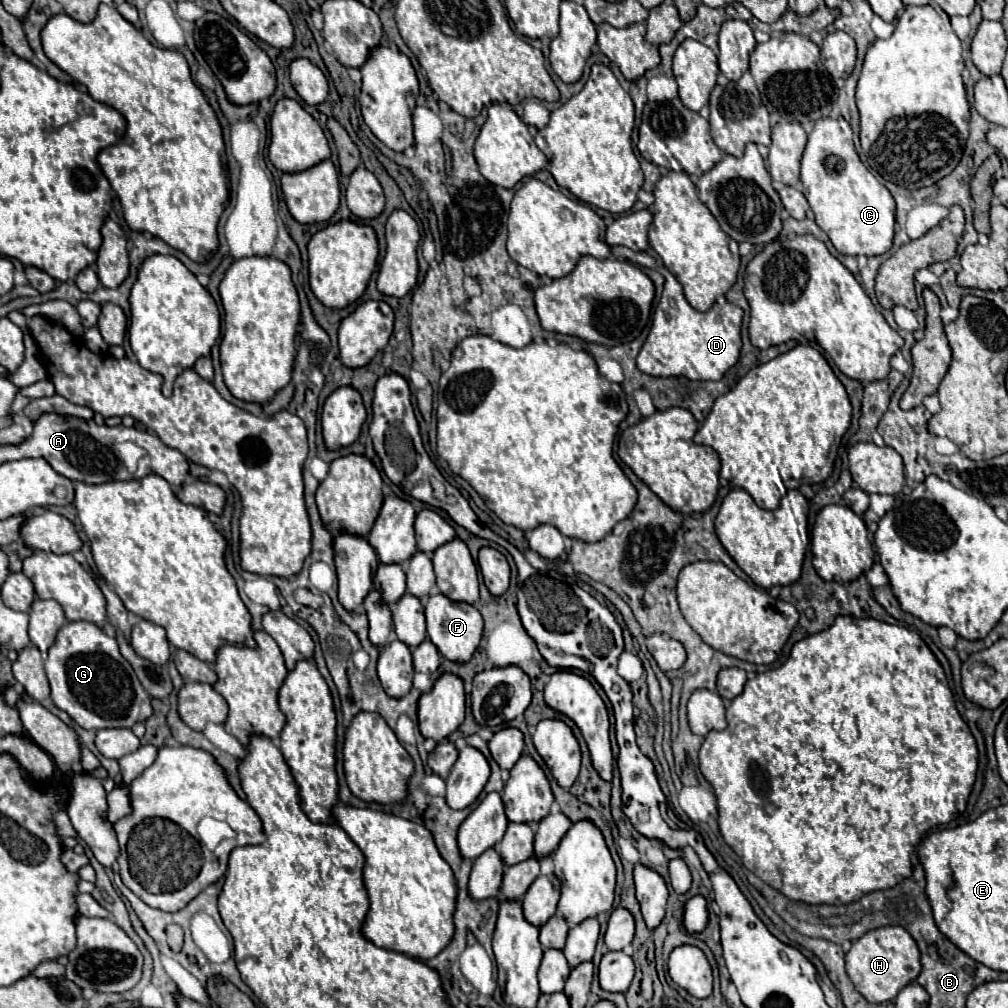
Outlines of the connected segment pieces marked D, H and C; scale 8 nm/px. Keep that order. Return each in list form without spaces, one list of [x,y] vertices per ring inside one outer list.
[[[624,246],[611,247],[611,254],[622,260],[628,260],[638,266],[660,271],[664,279],[664,289],[658,307],[654,309],[652,327],[648,339],[644,341],[636,365],[642,373],[652,377],[678,377],[684,375],[696,381],[718,381],[722,375],[738,361],[740,355],[740,327],[742,327],[742,309],[728,301],[716,301],[708,311],[696,311],[684,297],[682,285],[665,267],[659,267],[655,259],[646,252],[635,252]]]
[[[878,927],[874,931],[868,931],[860,939],[856,939],[852,943],[852,949],[846,953],[846,973],[848,973],[850,981],[854,983],[856,991],[862,993],[870,1003],[892,1001],[900,993],[902,987],[906,987],[908,983],[916,981],[920,969],[922,969],[922,965],[920,965],[920,951],[916,947],[916,941],[902,927]]]
[[[844,117],[838,119],[818,119],[814,123],[812,133],[808,135],[808,143],[804,149],[802,157],[802,169],[800,169],[800,179],[802,179],[802,193],[810,203],[810,209],[814,213],[814,219],[818,227],[830,237],[832,245],[842,253],[842,255],[882,255],[892,247],[892,237],[894,237],[894,199],[890,191],[876,181],[876,177],[864,167],[860,161],[854,141],[852,141],[852,127],[844,121]]]

